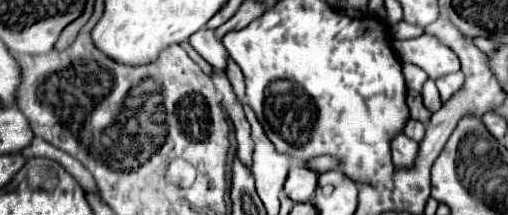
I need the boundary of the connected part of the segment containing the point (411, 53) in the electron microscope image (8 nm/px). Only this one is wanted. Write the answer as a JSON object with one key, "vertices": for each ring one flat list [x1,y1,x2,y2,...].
{"vertices":[[423,34,413,40,391,40,391,48,397,56,401,56,401,62,407,60,411,64,417,64,433,80,461,68,457,54,431,34]]}

